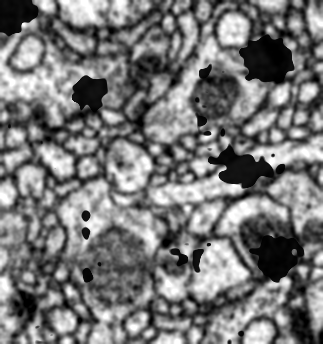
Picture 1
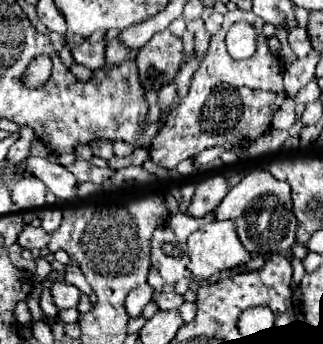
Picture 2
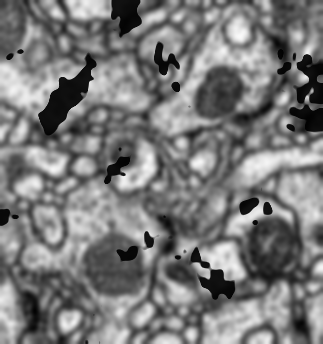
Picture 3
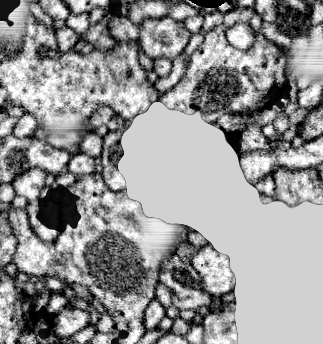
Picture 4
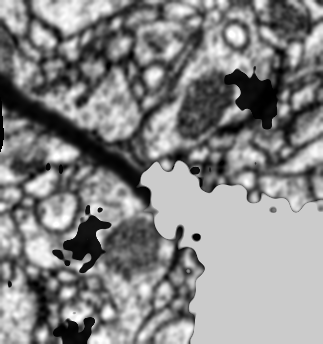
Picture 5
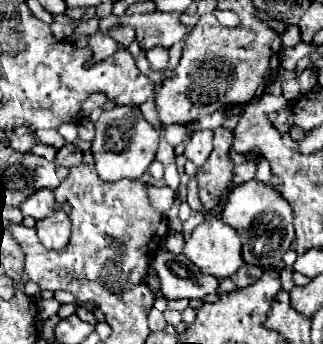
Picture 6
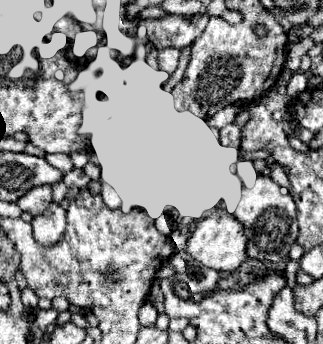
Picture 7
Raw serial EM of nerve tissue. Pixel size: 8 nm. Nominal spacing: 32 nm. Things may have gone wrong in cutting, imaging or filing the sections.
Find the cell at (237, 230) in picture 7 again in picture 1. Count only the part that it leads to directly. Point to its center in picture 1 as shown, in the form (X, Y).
(216, 266)

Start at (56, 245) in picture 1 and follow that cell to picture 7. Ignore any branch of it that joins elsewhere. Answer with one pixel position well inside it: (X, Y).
(46, 230)

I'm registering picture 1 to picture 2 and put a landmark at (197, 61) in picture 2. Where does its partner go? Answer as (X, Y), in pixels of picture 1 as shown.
(187, 50)

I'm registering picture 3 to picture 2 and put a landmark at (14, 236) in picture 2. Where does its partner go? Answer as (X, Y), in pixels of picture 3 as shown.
(16, 252)

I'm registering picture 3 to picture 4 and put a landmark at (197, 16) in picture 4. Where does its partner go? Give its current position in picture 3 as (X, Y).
(196, 15)

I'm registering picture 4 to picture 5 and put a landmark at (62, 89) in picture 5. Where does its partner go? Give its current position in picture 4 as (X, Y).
(76, 57)

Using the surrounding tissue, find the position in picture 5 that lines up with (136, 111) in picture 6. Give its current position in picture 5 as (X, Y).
(125, 146)

